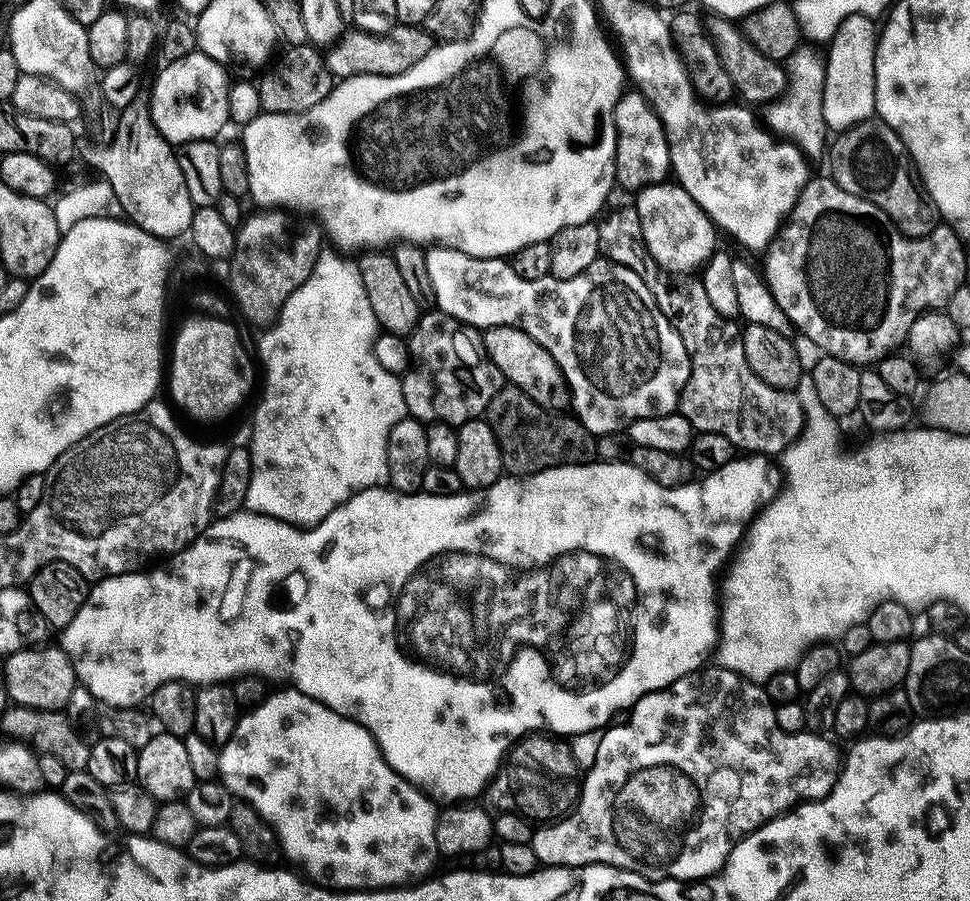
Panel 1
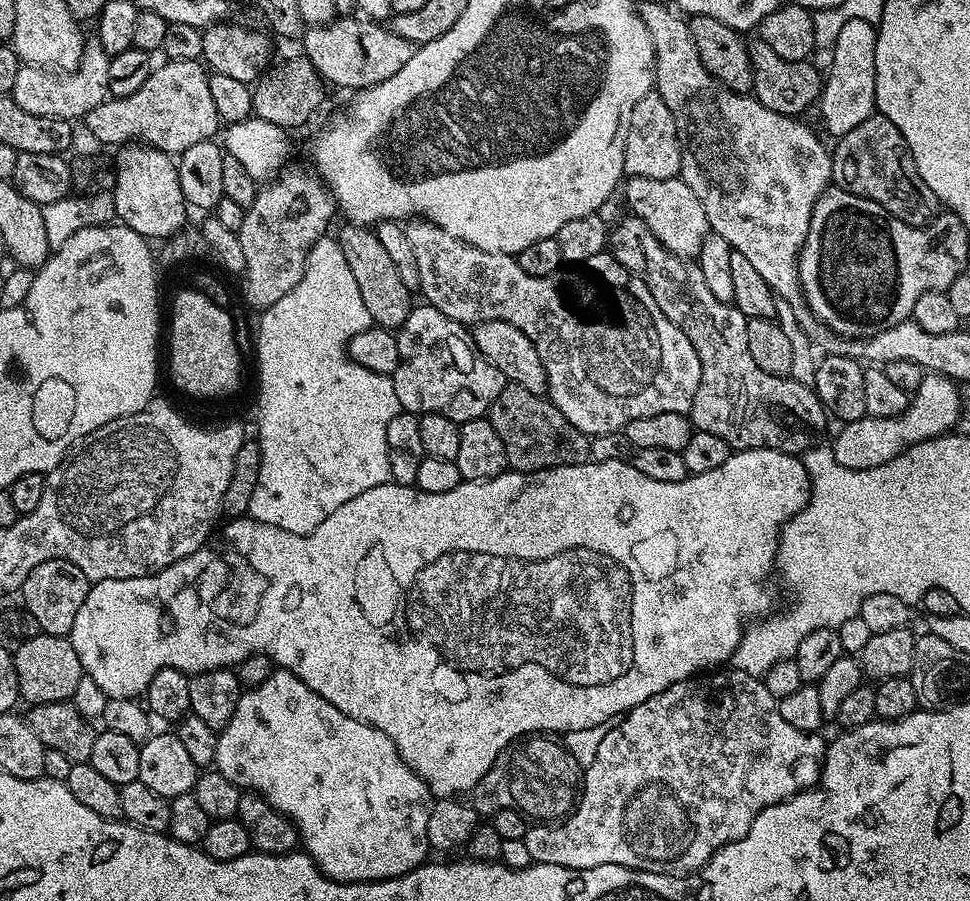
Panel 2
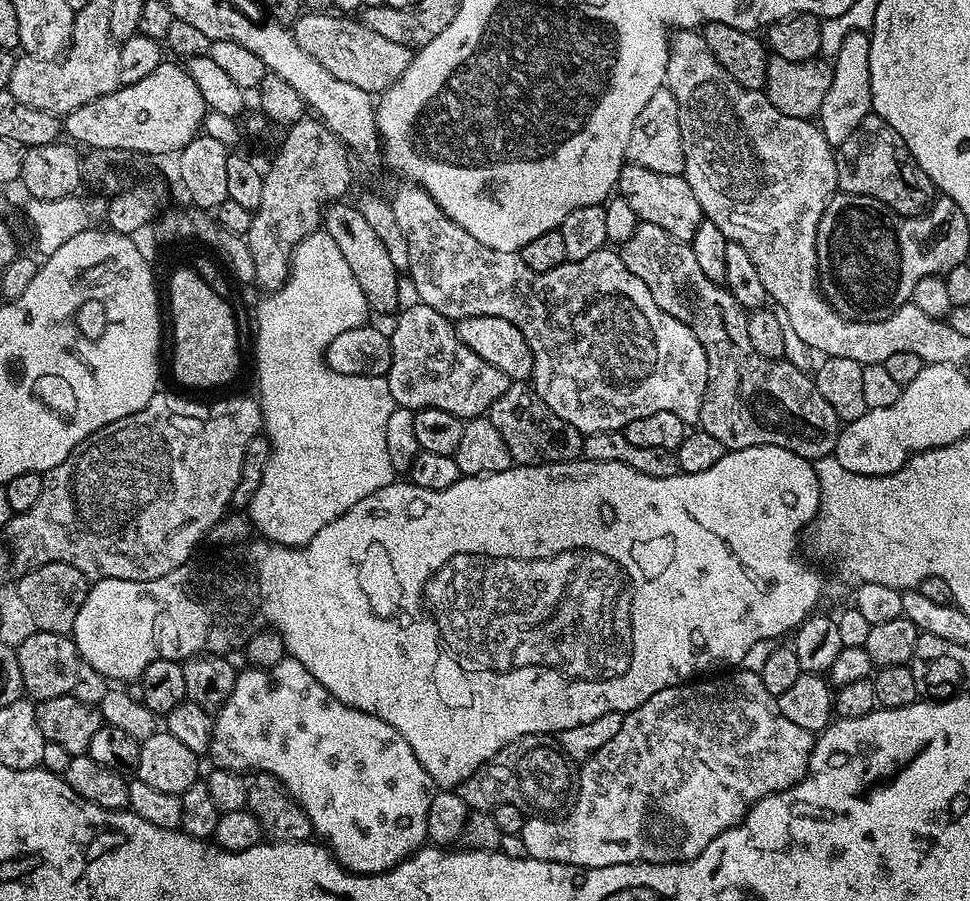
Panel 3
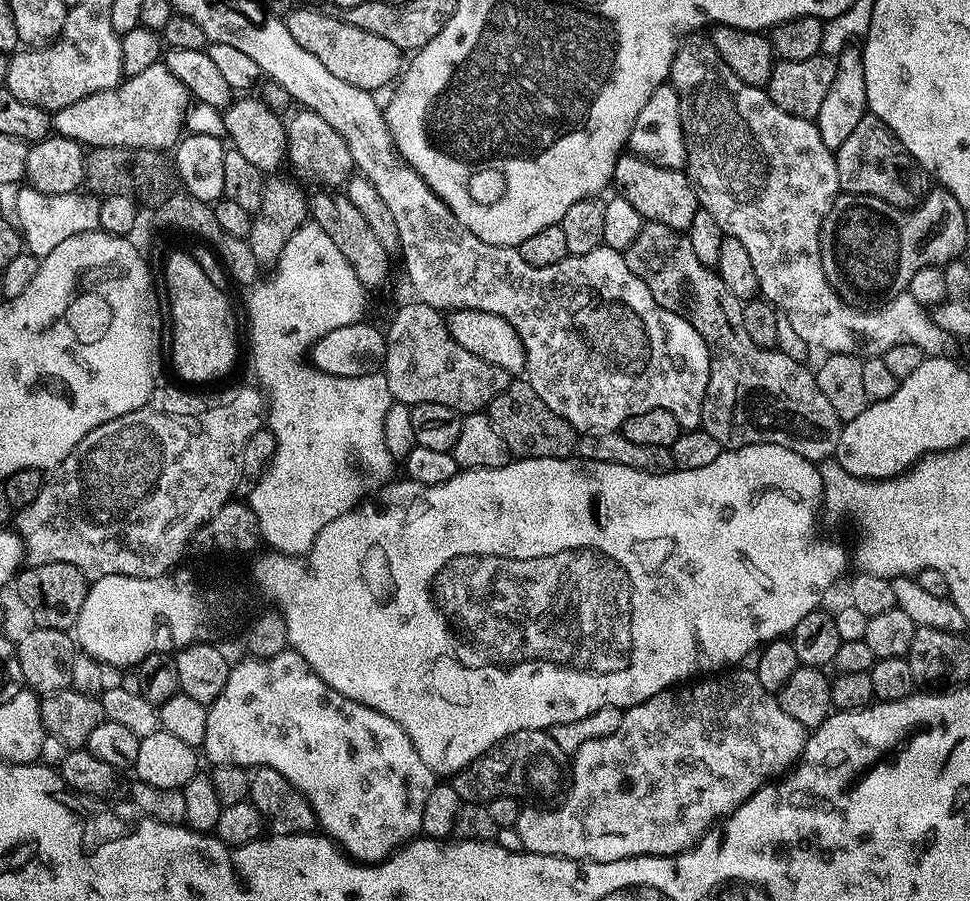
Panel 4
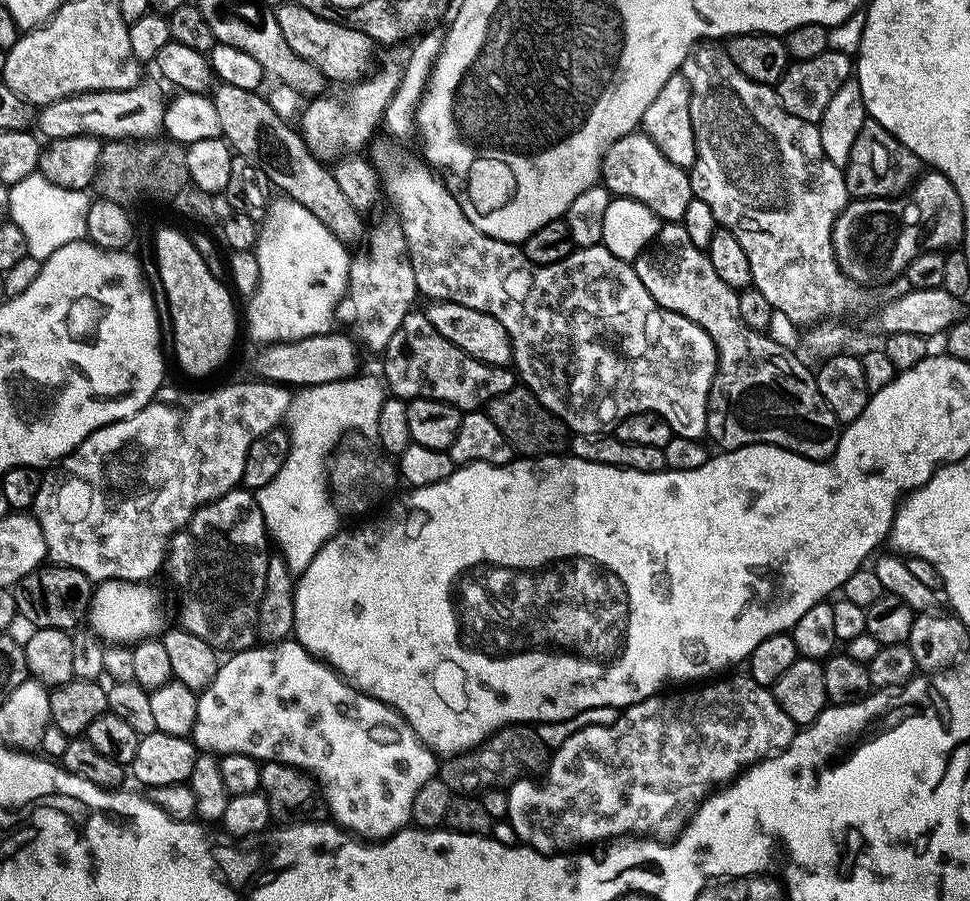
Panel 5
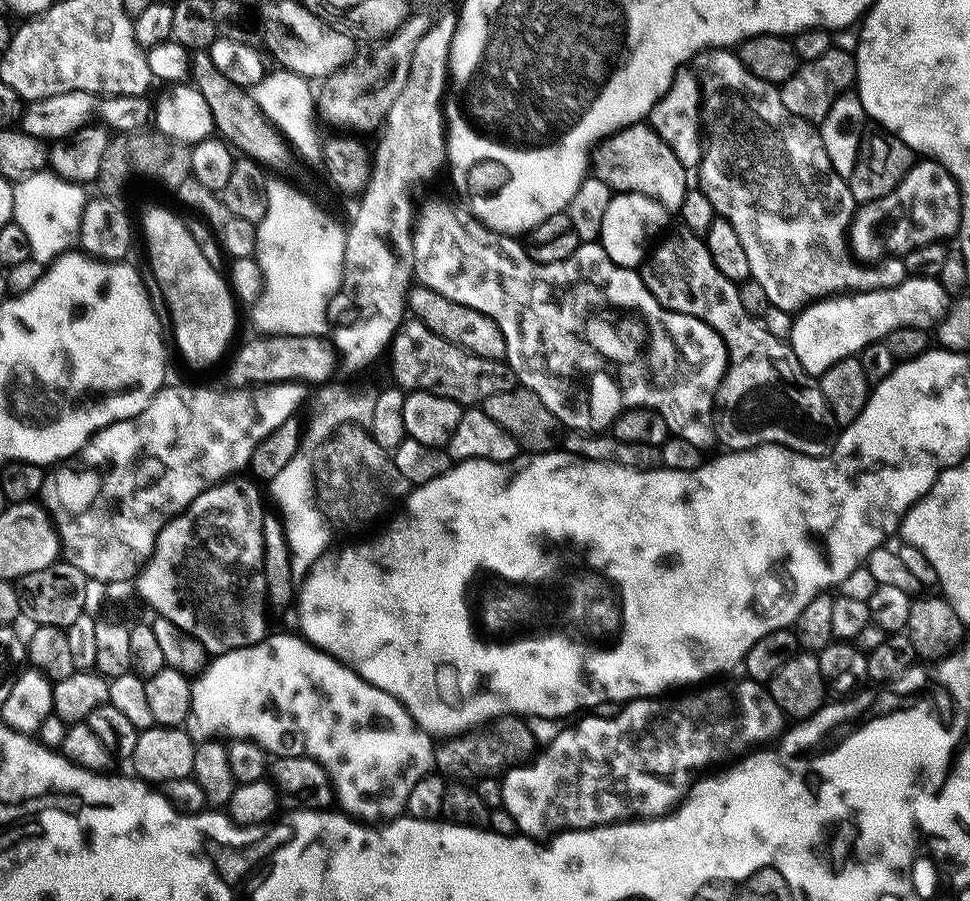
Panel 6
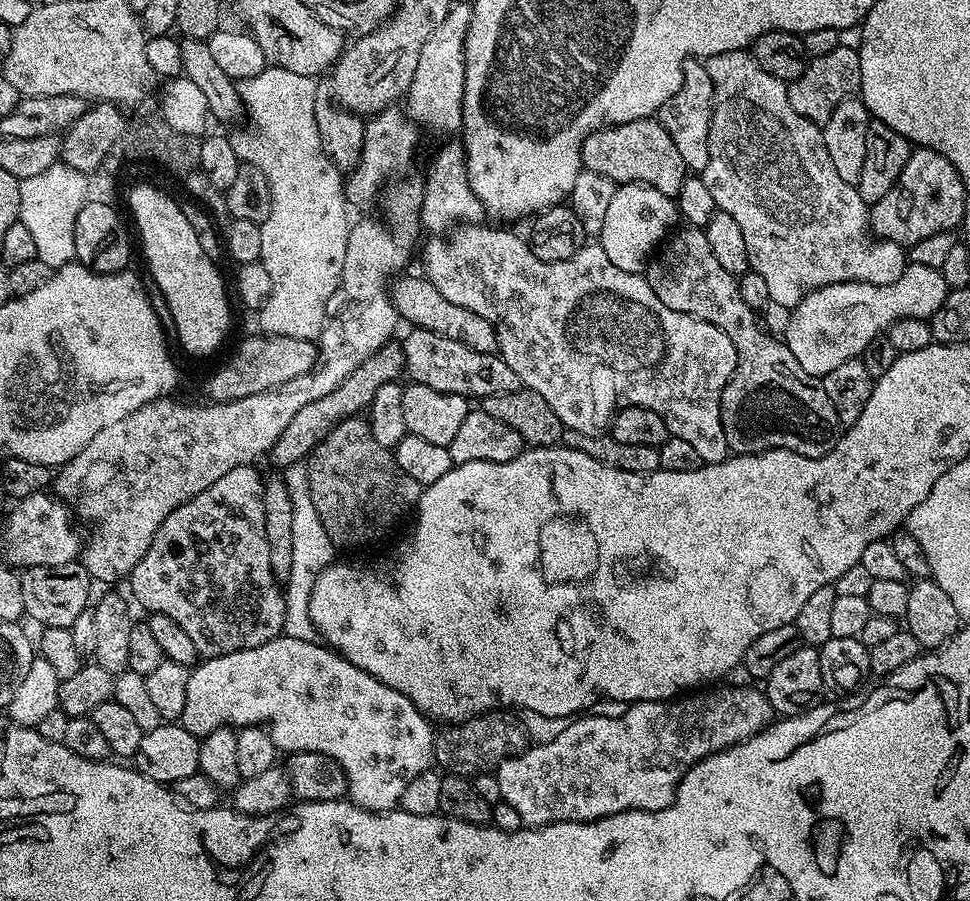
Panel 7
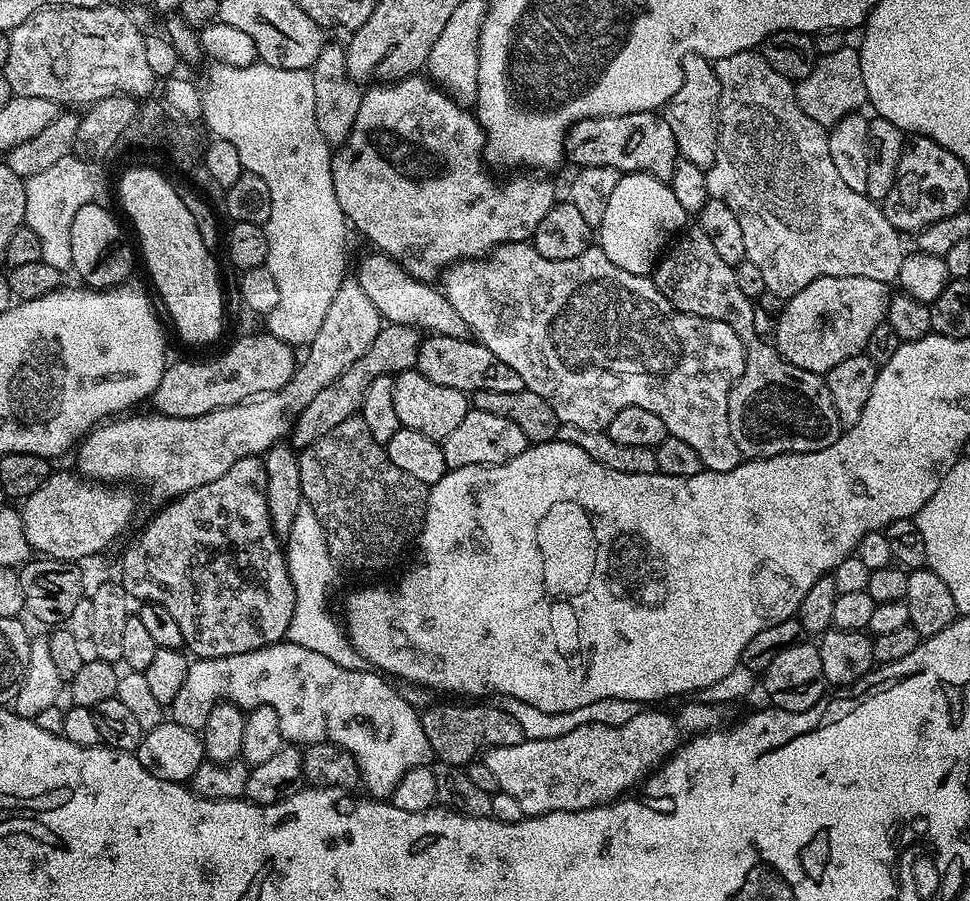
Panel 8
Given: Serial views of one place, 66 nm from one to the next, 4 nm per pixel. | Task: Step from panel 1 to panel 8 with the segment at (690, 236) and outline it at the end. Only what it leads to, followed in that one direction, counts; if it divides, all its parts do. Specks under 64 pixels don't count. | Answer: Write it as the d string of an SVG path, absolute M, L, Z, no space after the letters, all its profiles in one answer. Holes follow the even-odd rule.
M659 111L580 120L568 129L568 135L564 137L564 154L580 168L610 166L621 174L645 172L665 182L671 181L678 163L674 134Z

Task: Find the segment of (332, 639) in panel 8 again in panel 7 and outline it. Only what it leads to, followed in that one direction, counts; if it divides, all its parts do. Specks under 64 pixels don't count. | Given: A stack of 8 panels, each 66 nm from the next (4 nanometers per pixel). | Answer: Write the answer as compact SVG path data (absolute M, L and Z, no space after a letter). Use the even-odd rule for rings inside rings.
M293 466L283 473L282 479L288 486L288 493L294 506L294 566L290 566L290 574L286 581L283 635L299 640L315 641L318 633L312 624L312 619L308 617L310 594L316 575L333 563L334 545L318 518L318 510L314 510L314 502L308 493L307 471L303 467Z

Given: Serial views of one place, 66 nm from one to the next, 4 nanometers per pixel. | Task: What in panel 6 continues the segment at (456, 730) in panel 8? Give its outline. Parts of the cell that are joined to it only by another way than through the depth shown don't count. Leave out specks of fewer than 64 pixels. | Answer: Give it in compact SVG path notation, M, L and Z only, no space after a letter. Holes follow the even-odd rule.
M502 716L483 730L447 739L435 749L434 768L452 782L476 782L481 777L503 777L509 768L527 764L537 755L538 743L531 733L527 719ZM485 731L485 732L484 732Z

